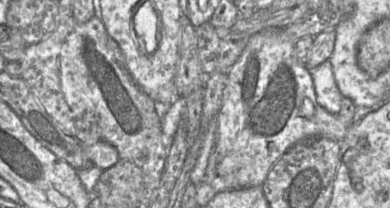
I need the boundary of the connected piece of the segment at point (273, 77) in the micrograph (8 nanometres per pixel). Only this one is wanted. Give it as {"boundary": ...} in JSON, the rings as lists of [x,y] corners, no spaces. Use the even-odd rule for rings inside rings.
{"boundary":[[[265,29],[251,35],[241,56],[229,69],[228,80],[224,89],[222,105],[217,115],[217,130],[215,138],[215,151],[218,154],[216,175],[220,176],[228,187],[241,189],[246,187],[262,186],[268,172],[277,160],[295,143],[305,138],[321,136],[341,142],[347,134],[349,124],[344,122],[338,115],[331,114],[320,106],[316,100],[316,93],[311,75],[311,70],[306,65],[300,65],[294,56],[294,43],[288,39],[283,29]]]}

